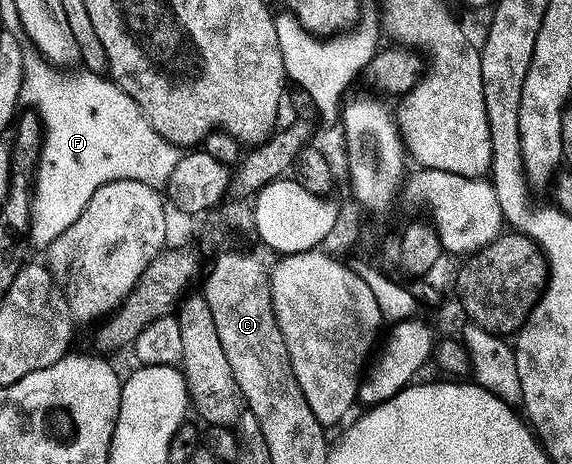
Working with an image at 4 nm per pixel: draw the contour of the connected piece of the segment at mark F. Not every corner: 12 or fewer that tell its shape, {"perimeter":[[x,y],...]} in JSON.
{"perimeter":[[24,47],[43,125],[30,241],[114,180],[162,189],[181,155],[114,80]]}

